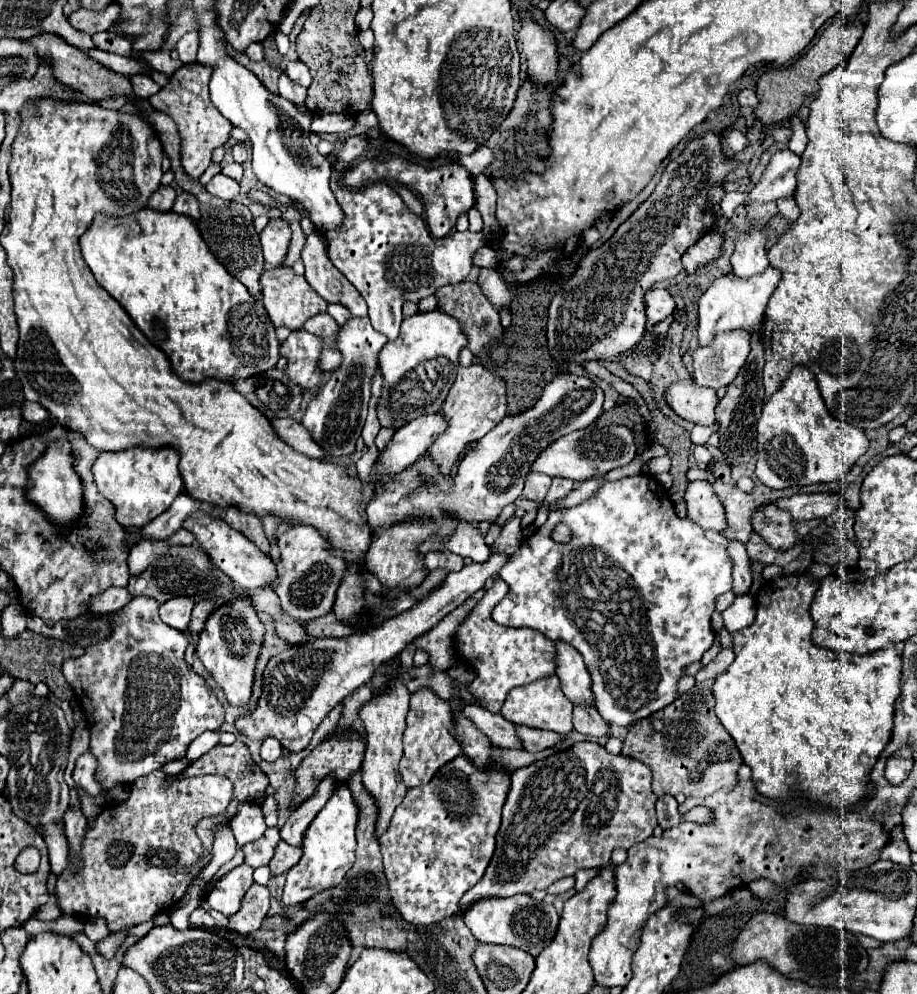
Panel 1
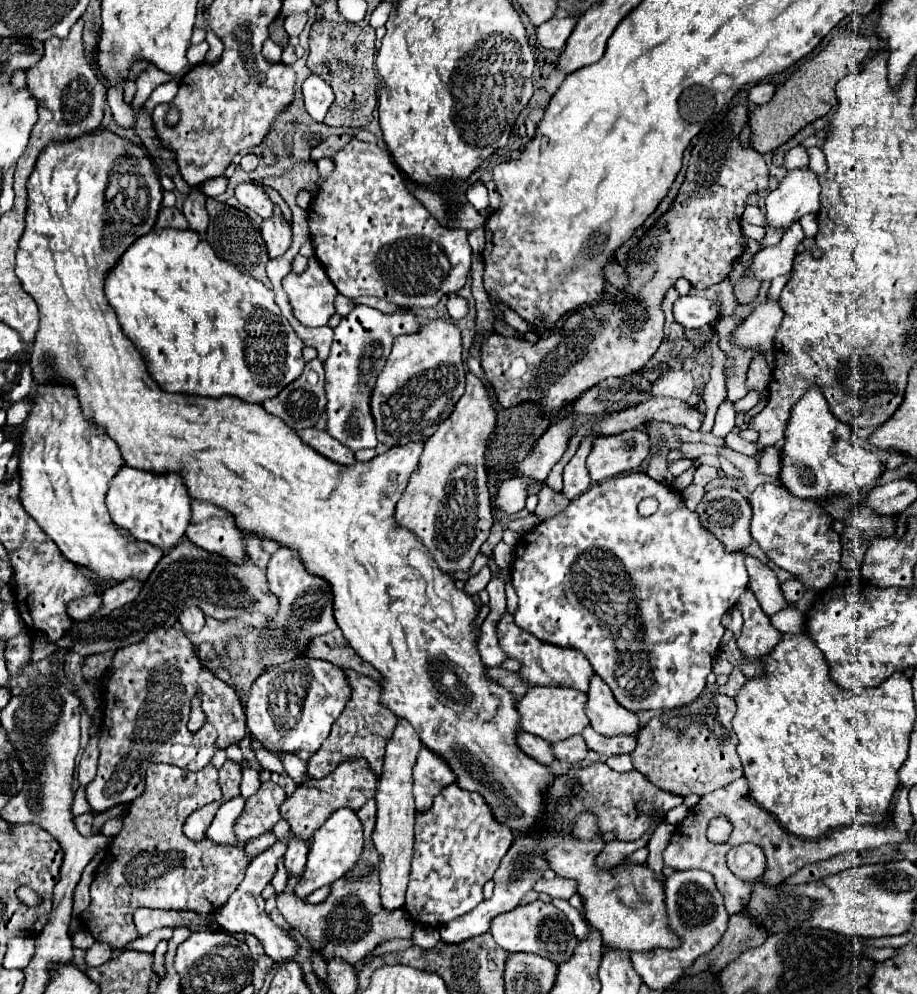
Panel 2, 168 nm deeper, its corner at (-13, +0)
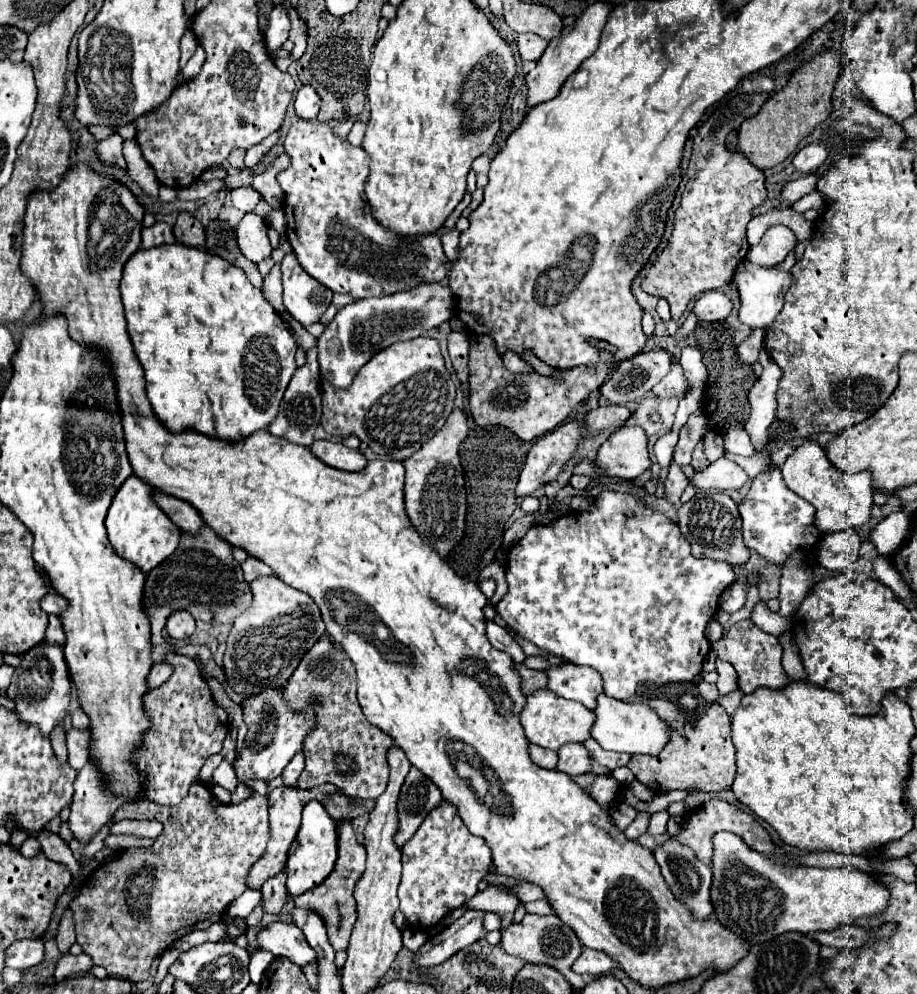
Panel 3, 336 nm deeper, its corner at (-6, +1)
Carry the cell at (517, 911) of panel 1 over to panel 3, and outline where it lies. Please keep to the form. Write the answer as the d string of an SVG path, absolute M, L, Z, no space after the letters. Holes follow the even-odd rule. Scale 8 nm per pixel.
M525 915L525 919L521 923L513 923L507 929L503 929L501 947L509 955L521 957L527 963L541 963L541 965L555 967L565 977L571 975L571 965L583 951L577 935L573 931L569 931L569 927L557 915L547 915L547 917Z

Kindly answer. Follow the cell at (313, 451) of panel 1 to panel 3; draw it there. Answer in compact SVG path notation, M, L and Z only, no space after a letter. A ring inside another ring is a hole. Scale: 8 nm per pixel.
M315 441L311 445L311 451L323 463L327 463L329 467L335 467L335 469L341 469L341 471L361 471L369 463L359 449L349 449L343 443Z

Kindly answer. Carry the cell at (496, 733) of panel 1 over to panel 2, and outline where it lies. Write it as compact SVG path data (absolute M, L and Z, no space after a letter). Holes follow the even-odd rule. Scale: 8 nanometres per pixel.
M518 732L516 736L516 742L520 746L522 752L526 752L530 758L538 760L540 764L550 764L554 760L554 754L550 750L550 742L542 740L540 736L534 736L534 734L526 734L526 732Z

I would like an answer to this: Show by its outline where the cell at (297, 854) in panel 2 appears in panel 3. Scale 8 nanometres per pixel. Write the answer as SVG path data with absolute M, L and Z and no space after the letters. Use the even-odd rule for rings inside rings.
M285 871L277 877L271 877L263 889L261 889L261 905L263 911L269 915L279 915L283 905L287 903L287 893L285 893Z

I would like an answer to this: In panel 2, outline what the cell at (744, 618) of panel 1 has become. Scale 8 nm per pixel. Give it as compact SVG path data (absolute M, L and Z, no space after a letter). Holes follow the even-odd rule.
M786 606L784 610L772 614L770 622L780 632L802 632L804 614L798 608L794 608L794 606Z

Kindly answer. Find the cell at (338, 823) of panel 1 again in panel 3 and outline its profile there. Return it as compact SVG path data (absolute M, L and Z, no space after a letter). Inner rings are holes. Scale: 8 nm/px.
M309 801L303 809L303 819L299 833L289 849L285 871L287 871L287 891L297 897L313 887L317 887L331 871L337 861L337 821L333 821L317 801Z

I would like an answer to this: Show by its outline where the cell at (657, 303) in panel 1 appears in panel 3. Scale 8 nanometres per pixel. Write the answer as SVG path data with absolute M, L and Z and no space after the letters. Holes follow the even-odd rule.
M709 291L695 301L691 311L699 321L723 321L731 313L731 309L733 303L723 291Z

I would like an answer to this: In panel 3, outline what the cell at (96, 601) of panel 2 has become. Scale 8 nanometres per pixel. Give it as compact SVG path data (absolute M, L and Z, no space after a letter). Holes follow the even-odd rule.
M49 591L49 593L45 593L45 597L41 599L41 609L45 611L45 613L61 613L61 609L65 609L65 599L61 597L61 595L57 595L57 593L53 593L53 591Z

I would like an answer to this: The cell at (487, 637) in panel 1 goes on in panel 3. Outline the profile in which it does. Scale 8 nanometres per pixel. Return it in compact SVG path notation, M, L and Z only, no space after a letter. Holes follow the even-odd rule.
M563 663L547 669L549 689L565 699L579 701L587 709L595 709L597 695L603 693L601 675L589 667L577 667L571 663Z

